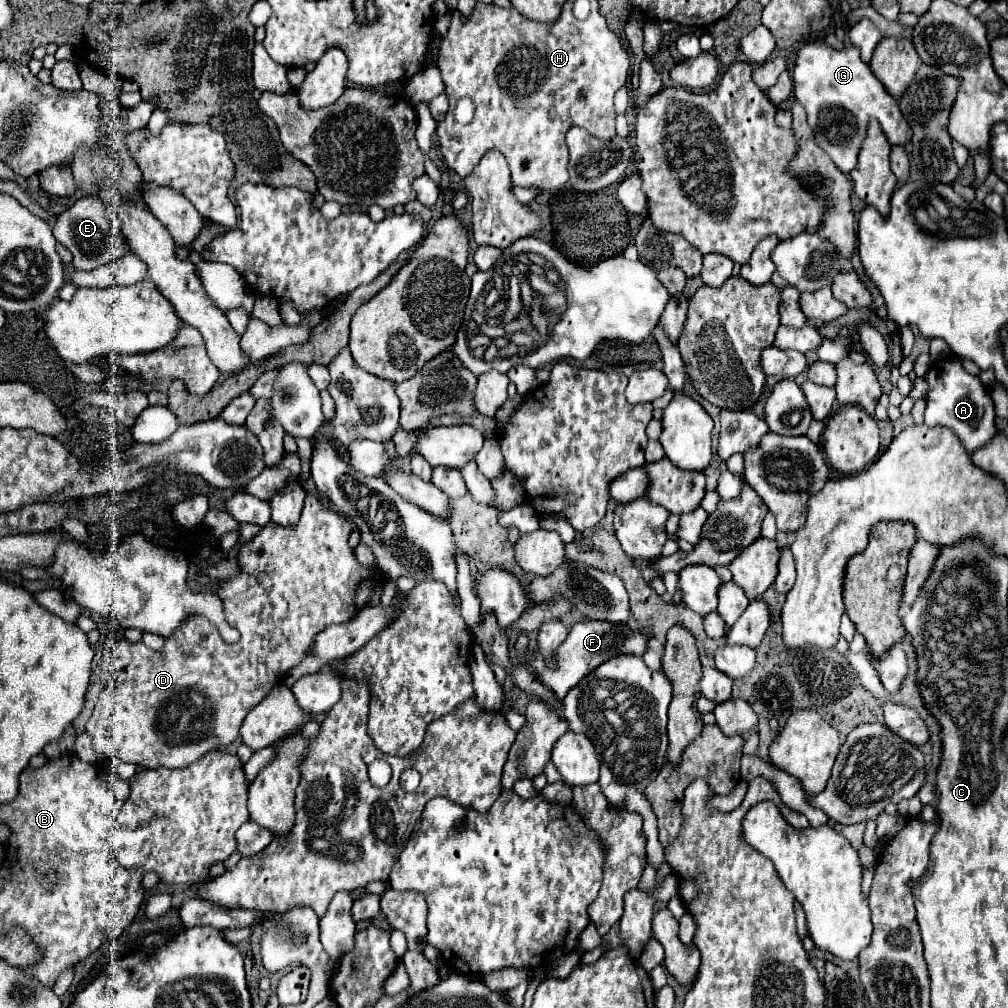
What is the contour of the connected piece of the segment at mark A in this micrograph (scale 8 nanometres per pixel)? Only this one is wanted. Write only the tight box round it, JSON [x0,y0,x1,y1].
[926,355,996,453]

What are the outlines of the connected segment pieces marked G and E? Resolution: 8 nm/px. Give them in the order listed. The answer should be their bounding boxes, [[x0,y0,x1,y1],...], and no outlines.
[[792,41,910,175],[54,197,126,271]]

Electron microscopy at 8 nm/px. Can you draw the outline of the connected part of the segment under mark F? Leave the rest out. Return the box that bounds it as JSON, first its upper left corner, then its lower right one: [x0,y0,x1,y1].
[524,621,650,701]

